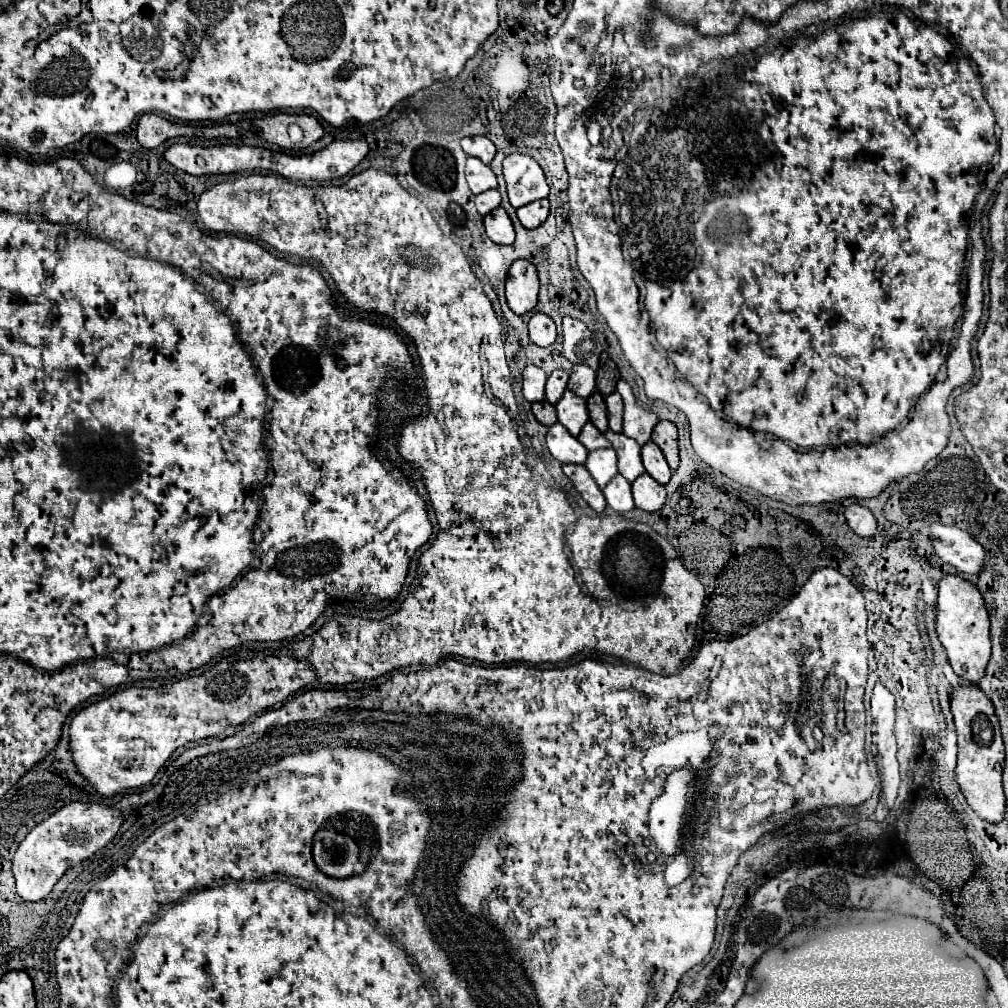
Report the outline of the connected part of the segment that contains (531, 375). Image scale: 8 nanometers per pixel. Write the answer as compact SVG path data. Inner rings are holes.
M527 365L523 371L523 395L529 403L545 399L545 381L547 375L537 365Z

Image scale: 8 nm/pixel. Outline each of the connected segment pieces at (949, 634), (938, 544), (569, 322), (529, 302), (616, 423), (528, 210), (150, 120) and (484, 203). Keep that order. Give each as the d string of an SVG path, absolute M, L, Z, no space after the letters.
M943 575L943 579L939 581L935 625L937 625L937 637L949 655L949 663L953 671L961 675L967 683L977 685L991 657L989 613L985 609L979 589L973 583L961 579L959 575Z
M931 523L929 537L941 561L953 565L957 571L965 571L965 573L981 571L985 553L979 553L979 543L969 533L951 525Z
M563 317L563 355L571 363L585 363L593 369L599 367L599 349L593 333L579 319Z
M525 259L515 261L509 269L505 283L509 309L517 315L529 313L537 305L537 291L539 291L539 277L535 265Z
M615 391L611 395L605 397L605 403L607 403L607 413L609 413L609 429L611 431L617 431L621 433L623 431L623 401L621 401L621 395Z
M539 199L517 209L517 217L521 225L527 229L539 227L547 219L547 215L549 215L549 199Z
M143 115L137 123L137 141L145 149L155 149L171 137L183 135L183 125L171 123L159 115Z
M491 189L491 191L485 191L485 193L479 193L477 199L475 199L475 205L477 205L477 211L479 215L489 215L495 207L499 207L501 203L501 197L499 197L499 191L497 189Z

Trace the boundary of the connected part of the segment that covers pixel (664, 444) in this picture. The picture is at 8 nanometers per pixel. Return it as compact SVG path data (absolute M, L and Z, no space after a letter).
M659 421L653 429L653 437L651 441L655 441L659 445L659 449L663 451L667 463L671 469L675 469L679 465L679 445L677 445L677 427L671 421Z

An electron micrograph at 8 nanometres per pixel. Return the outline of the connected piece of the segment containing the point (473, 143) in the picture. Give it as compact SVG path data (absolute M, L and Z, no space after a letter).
M467 137L461 139L461 147L469 157L481 159L485 165L489 165L495 157L495 145L487 137Z

